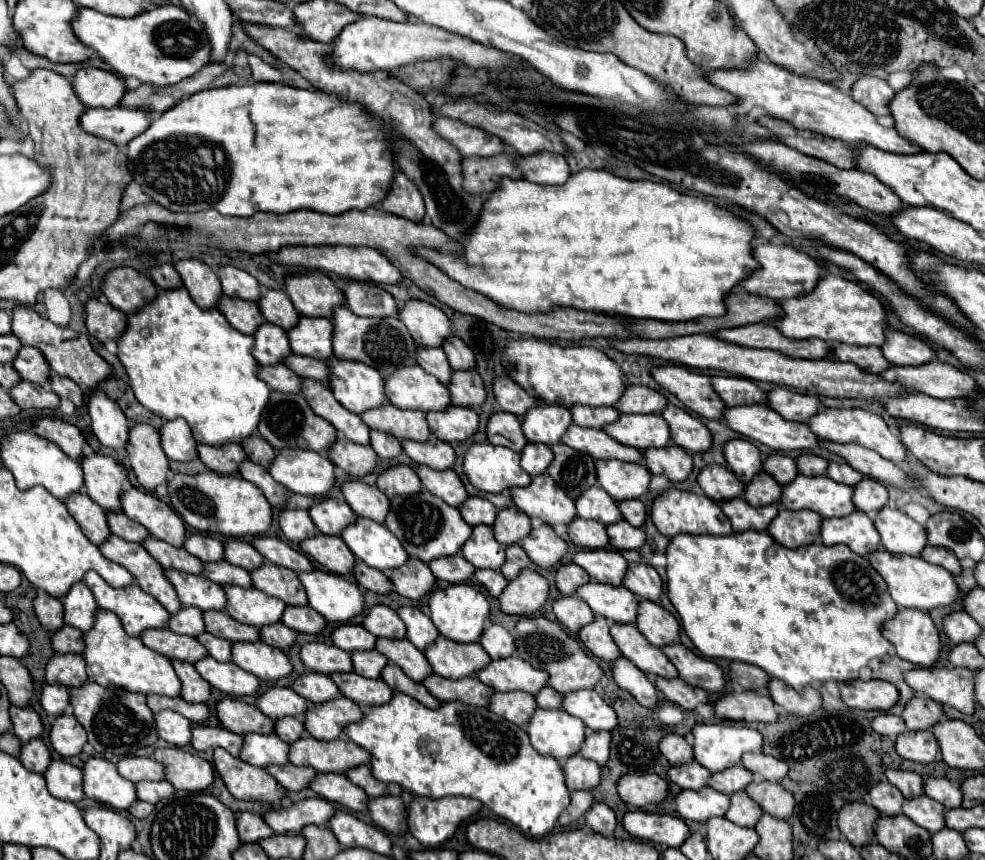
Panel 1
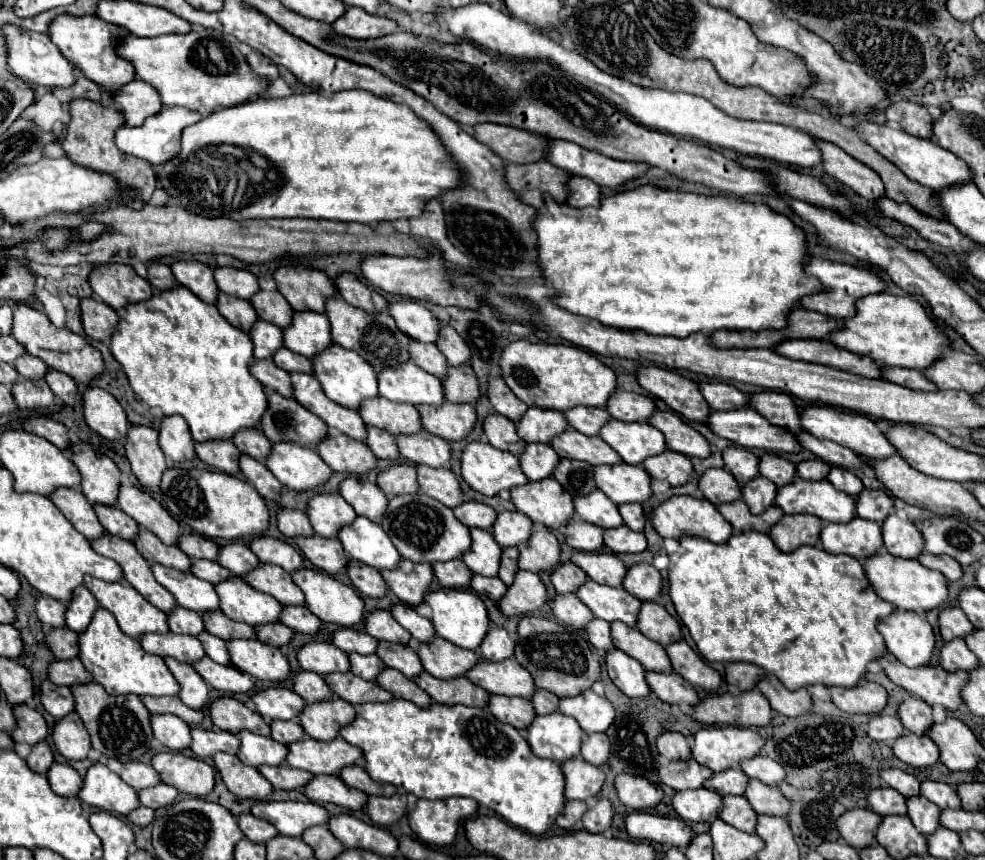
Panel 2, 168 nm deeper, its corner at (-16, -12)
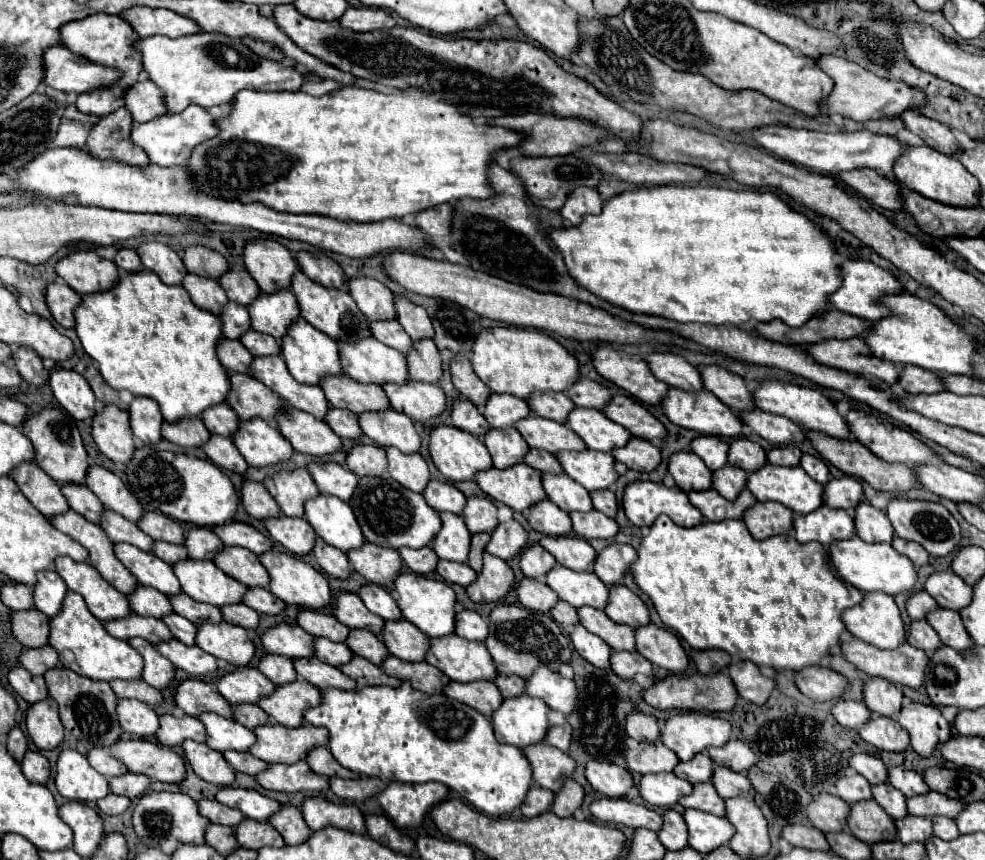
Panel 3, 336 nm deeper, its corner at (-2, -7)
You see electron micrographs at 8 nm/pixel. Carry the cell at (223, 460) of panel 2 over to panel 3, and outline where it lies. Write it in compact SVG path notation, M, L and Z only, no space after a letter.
M200 417L194 421L178 421L178 425L170 425L164 421L162 437L180 447L202 447L208 443L210 433Z

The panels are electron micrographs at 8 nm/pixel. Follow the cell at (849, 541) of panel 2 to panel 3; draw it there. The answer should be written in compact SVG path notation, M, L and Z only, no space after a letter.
M822 505L822 509L816 509L808 515L796 515L794 517L794 537L800 543L818 541L824 547L852 539L856 535L856 523L854 517L844 509L834 509Z

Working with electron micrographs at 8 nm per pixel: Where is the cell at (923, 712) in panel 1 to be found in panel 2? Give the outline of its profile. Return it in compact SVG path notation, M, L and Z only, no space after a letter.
M916 696L906 698L898 706L898 718L906 730L910 730L912 734L920 734L920 736L926 734L928 726L932 726L932 722L934 722L932 720L932 708Z

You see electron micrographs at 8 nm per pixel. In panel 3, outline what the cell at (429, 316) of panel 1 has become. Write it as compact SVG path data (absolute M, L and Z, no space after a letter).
M368 277L348 279L348 293L354 297L358 309L362 309L370 321L396 319L396 297L384 283Z

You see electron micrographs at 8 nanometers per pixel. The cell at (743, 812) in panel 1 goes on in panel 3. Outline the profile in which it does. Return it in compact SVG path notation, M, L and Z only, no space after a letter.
M706 781L702 785L694 785L694 793L690 797L684 797L684 801L680 801L680 805L686 809L698 809L704 813L726 817L726 803L710 781Z

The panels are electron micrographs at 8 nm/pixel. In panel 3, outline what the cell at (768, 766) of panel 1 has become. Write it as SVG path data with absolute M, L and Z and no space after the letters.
M728 741L724 747L708 749L708 755L716 765L728 767L742 775L748 775L748 769L756 765L754 751L748 745L744 745L742 741Z

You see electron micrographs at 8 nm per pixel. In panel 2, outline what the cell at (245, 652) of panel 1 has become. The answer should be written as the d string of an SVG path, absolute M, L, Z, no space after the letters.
M228 640L226 646L232 666L252 678L280 682L290 674L290 664L276 646L260 640Z

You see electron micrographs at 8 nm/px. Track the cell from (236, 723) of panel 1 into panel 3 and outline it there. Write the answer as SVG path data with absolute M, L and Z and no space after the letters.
M188 679L178 685L176 705L192 717L200 717L202 713L216 713L234 719L232 705L220 693L212 691L212 687L206 681L198 679Z

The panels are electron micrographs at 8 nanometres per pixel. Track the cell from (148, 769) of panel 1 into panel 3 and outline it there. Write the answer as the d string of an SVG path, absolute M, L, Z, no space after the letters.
M92 749L92 751L88 753L88 761L90 761L90 765L92 765L98 773L102 773L102 775L108 777L108 779L112 779L112 777L122 777L122 775L128 773L128 771L126 771L126 765L122 765L122 761L118 761L116 757L108 755L104 749Z

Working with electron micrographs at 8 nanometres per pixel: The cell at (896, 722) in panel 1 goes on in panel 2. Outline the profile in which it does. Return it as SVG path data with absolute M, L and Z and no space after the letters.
M876 714L870 716L870 722L866 724L866 734L872 740L882 740L882 742L894 742L898 736L904 734L902 722L896 716L888 716L888 714Z

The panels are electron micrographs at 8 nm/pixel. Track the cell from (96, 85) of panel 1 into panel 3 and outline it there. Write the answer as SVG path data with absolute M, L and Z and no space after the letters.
M138 81L124 93L124 107L130 111L134 123L146 123L162 113L162 91L152 81Z

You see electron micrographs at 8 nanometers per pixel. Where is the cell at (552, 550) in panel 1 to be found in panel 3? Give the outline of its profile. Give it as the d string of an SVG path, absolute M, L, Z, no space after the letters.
M510 521L510 523L500 523L494 529L492 541L488 543L486 553L496 555L504 561L510 561L516 555L520 555L526 545L528 545L526 529L518 521Z

